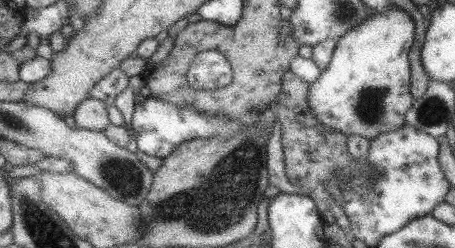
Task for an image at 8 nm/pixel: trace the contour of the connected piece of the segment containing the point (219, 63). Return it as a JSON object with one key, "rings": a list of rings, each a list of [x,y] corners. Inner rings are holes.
{"rings":[[[217,50],[199,52],[186,74],[187,84],[194,90],[219,90],[228,87],[234,72],[227,58]]]}

